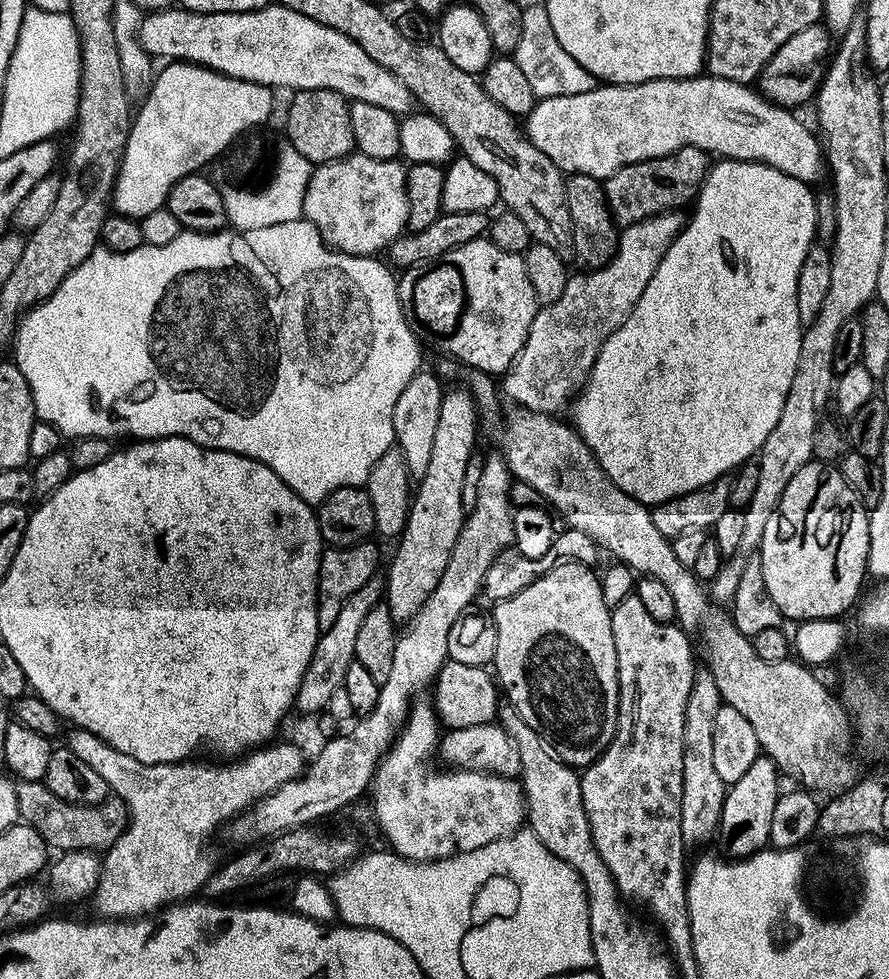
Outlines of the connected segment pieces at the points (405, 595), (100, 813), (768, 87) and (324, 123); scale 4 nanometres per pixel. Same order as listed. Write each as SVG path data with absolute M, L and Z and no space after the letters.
M463 387L445 391L442 410L438 410L438 427L434 429L434 446L430 449L430 462L426 474L418 477L414 495L408 506L408 520L398 537L400 545L392 556L386 580L386 603L390 614L398 622L407 622L416 616L420 607L430 598L450 554L454 542L464 525L465 510L462 506L462 481L466 478L466 465L477 451L476 416L478 409Z
M22 780L16 784L20 820L41 835L49 849L57 853L88 851L103 854L118 842L128 822L128 809L117 796L109 795L100 804L71 804L54 794L38 780Z
M817 22L811 24L806 30L798 30L798 34L794 34L794 38L790 38L790 42L782 42L782 46L774 54L774 58L770 58L770 62L760 71L758 77L758 88L761 93L772 103L780 105L782 108L789 110L799 109L799 104L804 104L815 97L820 83L824 81L824 73L827 72L830 63L830 57L834 52L834 36L831 31L823 23Z
M299 90L288 108L287 143L313 166L329 164L353 155L354 126L350 126L349 101L334 90Z

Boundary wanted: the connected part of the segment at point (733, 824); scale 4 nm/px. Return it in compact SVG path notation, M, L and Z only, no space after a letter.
M761 754L738 782L727 785L722 802L722 818L719 835L724 836L725 857L745 860L755 852L763 852L769 847L770 822L774 815L774 804L782 791L782 773L770 757Z

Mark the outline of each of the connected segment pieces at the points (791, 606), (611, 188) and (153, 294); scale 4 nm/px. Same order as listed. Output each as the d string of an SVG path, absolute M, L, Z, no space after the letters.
M810 462L806 466L802 466L802 470L798 470L798 474L794 474L794 478L790 478L790 486L786 486L786 494L782 494L780 510L774 518L770 518L770 523L766 525L766 530L762 534L758 553L758 559L762 566L762 578L766 581L766 590L770 594L770 598L774 598L774 606L778 606L780 615L785 621L834 620L843 617L843 612L850 611L851 613L853 611L854 605L861 599L866 588L864 580L866 581L868 576L868 555L870 554L869 515L869 509L864 507L858 494L854 494L854 490L850 490L846 478L842 478L839 467L833 466L831 463Z
M686 146L665 156L622 165L613 176L603 181L602 196L617 225L637 224L659 212L679 209L687 200L689 203L707 178L709 167L709 153Z
M303 218L294 222L282 222L278 226L262 226L262 230L246 230L245 232L239 230L227 230L228 232L220 232L224 230L204 231L208 233L196 231L181 231L180 236L174 238L174 242L166 242L166 246L145 244L144 247L129 252L109 252L103 246L97 247L96 251L88 255L86 262L82 262L74 269L62 282L62 286L58 286L58 290L54 290L54 294L50 294L50 298L46 298L42 303L29 308L24 313L14 333L14 345L16 344L14 363L22 370L26 382L30 386L37 417L48 424L53 424L65 437L101 436L116 438L116 436L132 436L128 438L139 442L141 440L160 440L164 436L181 436L187 440L193 440L194 443L202 445L203 448L217 448L234 454L242 454L246 458L254 458L258 462L270 466L270 470L274 470L274 474L278 474L282 478L282 482L287 484L296 486L299 485L299 480L304 484L321 484L324 488L301 487L299 489L302 499L313 506L319 506L327 498L329 490L333 488L344 488L348 484L363 485L368 479L374 462L378 462L378 458L382 458L382 454L386 454L386 450L393 447L396 439L394 434L394 402L398 402L398 394L402 394L402 390L406 390L406 382L410 382L410 378L414 378L414 374L421 371L422 368L422 364L420 364L420 344L416 341L417 333L414 331L413 325L408 324L404 317L404 311L400 305L398 290L396 289L398 280L395 275L392 277L393 269L383 259L380 261L380 258L376 256L351 256L345 252L338 252L329 248L318 234L316 227Z

